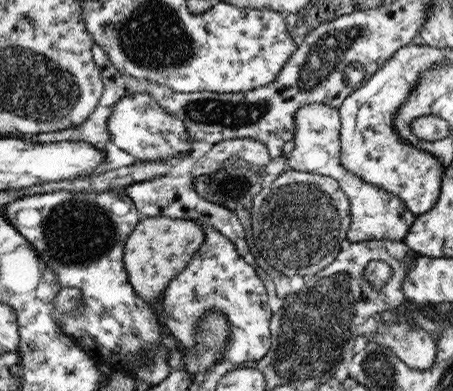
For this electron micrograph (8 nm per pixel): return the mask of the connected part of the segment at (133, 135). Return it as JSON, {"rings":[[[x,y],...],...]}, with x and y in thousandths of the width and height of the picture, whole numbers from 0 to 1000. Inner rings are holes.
{"rings":[[[305,238],[269,248],[254,269],[236,307],[241,353],[272,384],[291,394],[302,412],[364,409],[389,399],[395,389],[424,389],[426,358],[411,338],[411,320],[393,299],[369,289],[322,238]]]}

